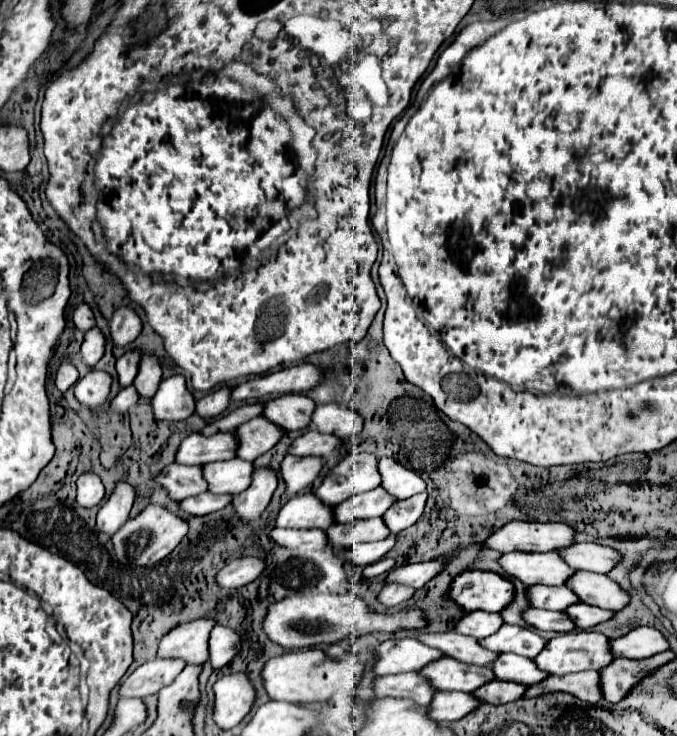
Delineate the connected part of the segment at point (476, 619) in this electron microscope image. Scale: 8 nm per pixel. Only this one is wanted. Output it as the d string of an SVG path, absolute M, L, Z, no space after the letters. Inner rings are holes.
M467 612L455 626L453 630L459 634L469 634L475 638L485 638L491 636L499 630L499 626L503 624L503 618L499 614L491 614L491 612Z

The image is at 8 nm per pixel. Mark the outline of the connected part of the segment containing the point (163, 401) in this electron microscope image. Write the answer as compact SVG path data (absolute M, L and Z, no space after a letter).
M171 376L161 382L157 394L151 400L155 420L179 422L195 412L195 400L185 386L183 376Z

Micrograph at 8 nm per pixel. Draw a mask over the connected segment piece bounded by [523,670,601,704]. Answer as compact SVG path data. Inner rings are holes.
M591 670L591 672L575 672L575 674L565 674L565 676L551 676L551 678L545 678L545 682L527 686L523 698L535 698L545 692L569 692L585 702L595 704L601 700L599 674Z

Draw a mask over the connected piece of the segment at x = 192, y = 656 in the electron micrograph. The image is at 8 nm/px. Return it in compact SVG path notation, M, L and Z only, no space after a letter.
M205 618L175 626L175 630L161 638L157 658L179 658L185 664L207 662L207 638L213 626L215 620Z

